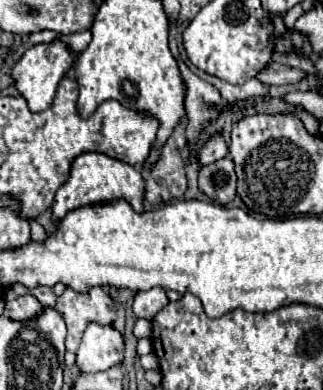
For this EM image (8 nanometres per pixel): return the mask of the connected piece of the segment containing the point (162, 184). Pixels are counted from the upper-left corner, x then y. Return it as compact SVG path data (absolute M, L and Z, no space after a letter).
M180 120L172 136L164 144L160 162L146 174L146 202L164 204L172 198L182 198L186 192L186 174L180 150L186 146L186 128L188 120Z

